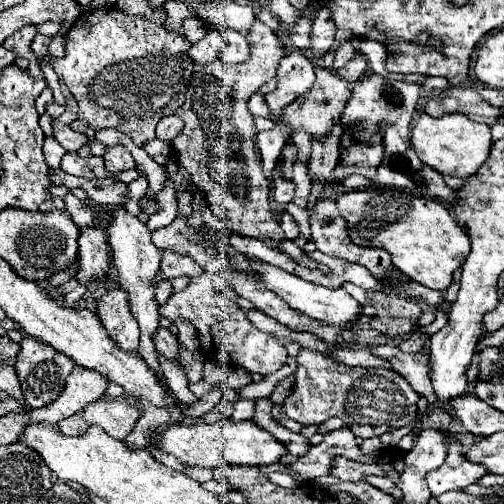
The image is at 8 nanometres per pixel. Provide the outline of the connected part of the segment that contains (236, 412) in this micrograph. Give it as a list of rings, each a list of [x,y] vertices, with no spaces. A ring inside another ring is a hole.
[[[237,400],[231,418],[237,420],[237,422],[251,420],[251,418],[253,418],[253,408],[255,408],[255,402],[253,402],[253,400]]]

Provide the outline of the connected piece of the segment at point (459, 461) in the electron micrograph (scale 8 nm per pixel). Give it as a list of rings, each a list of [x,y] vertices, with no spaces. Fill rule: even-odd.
[[[451,446],[443,466],[439,466],[437,470],[427,474],[427,484],[429,484],[431,496],[437,498],[449,490],[475,484],[485,474],[487,474],[487,470],[483,466],[473,464],[463,456],[461,446]]]

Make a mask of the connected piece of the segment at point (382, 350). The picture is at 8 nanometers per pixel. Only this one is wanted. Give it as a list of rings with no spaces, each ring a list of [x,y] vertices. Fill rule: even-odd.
[[[391,344],[375,346],[375,348],[371,348],[371,352],[387,358],[393,364],[393,370],[399,372],[403,378],[407,378],[407,382],[415,388],[415,392],[419,396],[427,398],[429,404],[435,402],[435,392],[433,392],[431,380],[429,380],[429,354],[425,354],[425,352],[405,354],[401,350],[397,352],[397,348],[391,348]]]

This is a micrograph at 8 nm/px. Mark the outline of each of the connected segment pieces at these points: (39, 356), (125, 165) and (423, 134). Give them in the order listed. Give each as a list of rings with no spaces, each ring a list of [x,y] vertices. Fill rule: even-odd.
[[[25,338],[21,342],[21,352],[17,354],[17,364],[15,364],[19,382],[21,382],[21,388],[23,388],[25,404],[29,408],[41,408],[41,406],[51,404],[63,392],[65,378],[71,374],[73,366],[75,366],[75,362],[69,356],[59,354],[49,344],[35,340],[35,338]]]
[[[109,146],[107,152],[103,154],[103,158],[105,158],[105,168],[111,174],[119,174],[119,172],[129,170],[129,168],[135,166],[133,156],[123,146]]]
[[[459,112],[439,116],[439,118],[421,114],[417,118],[417,124],[411,130],[411,144],[423,164],[431,166],[433,170],[437,170],[441,174],[467,178],[467,176],[475,174],[489,156],[491,126],[473,122],[465,114],[459,114]]]

